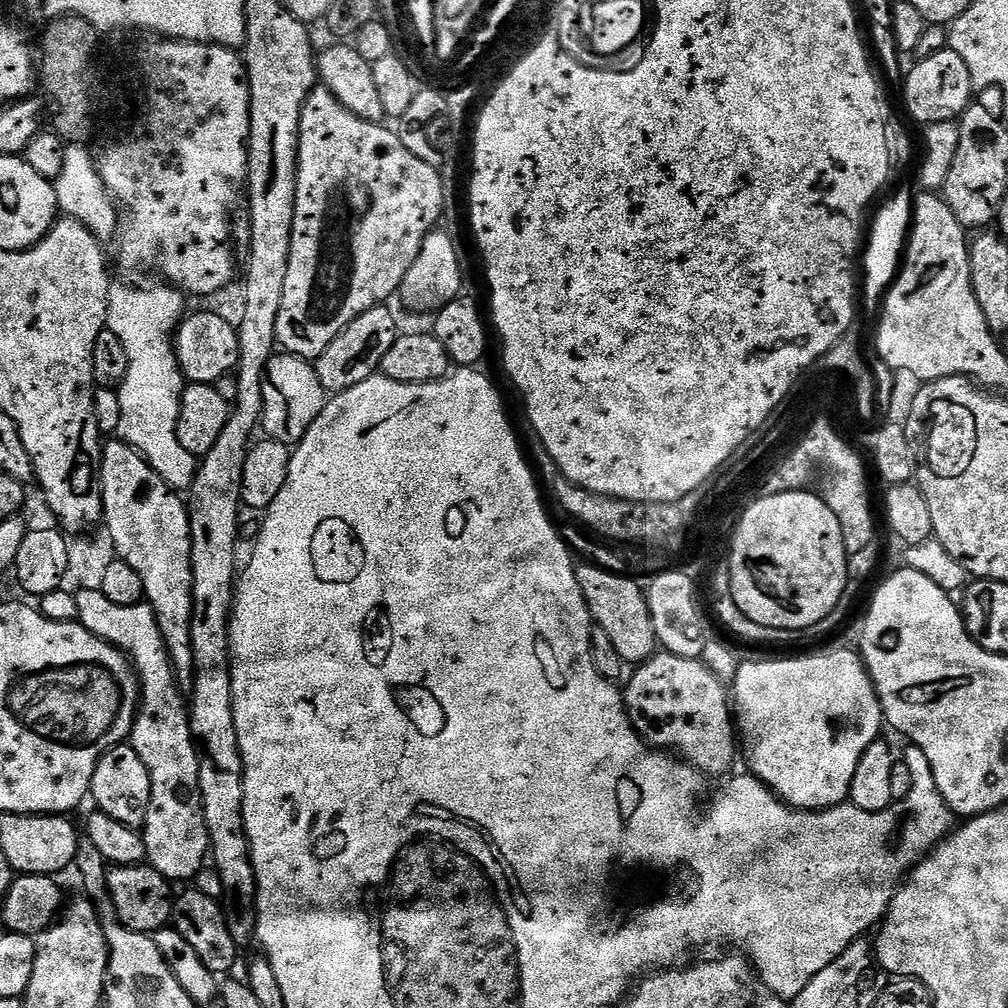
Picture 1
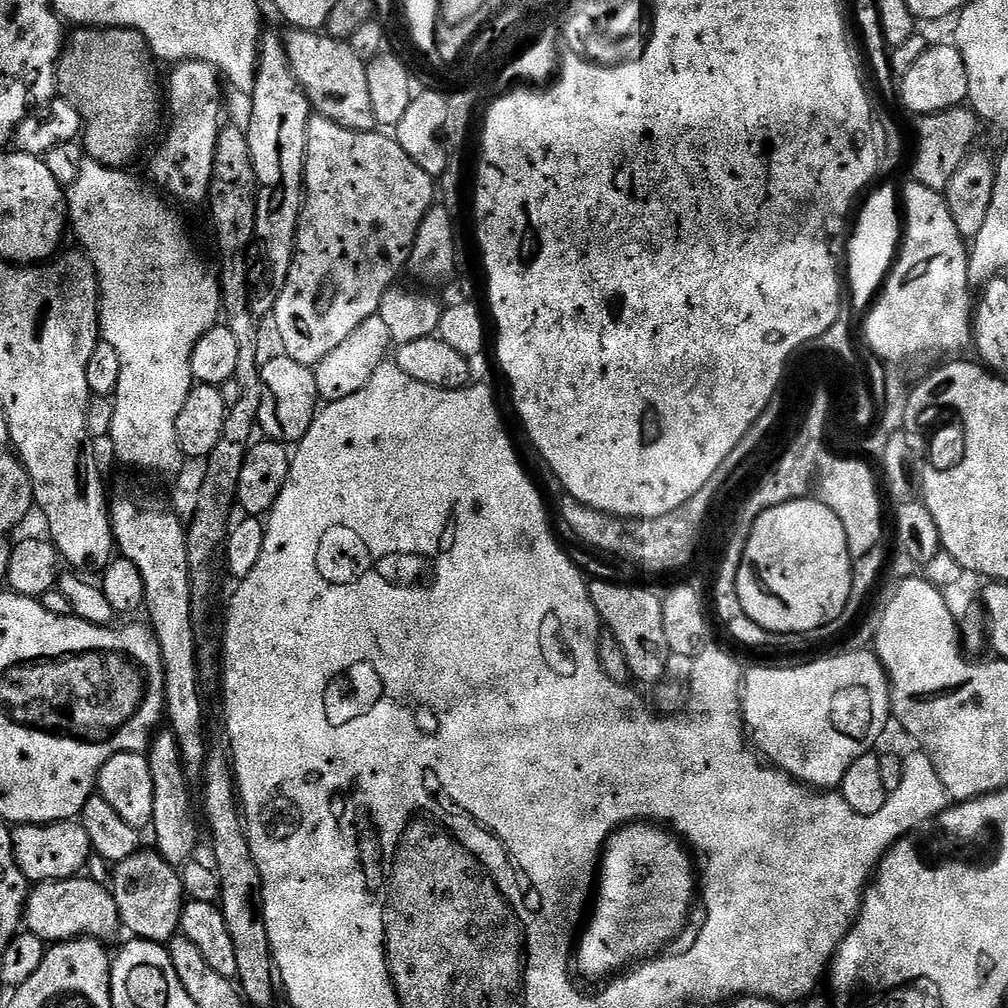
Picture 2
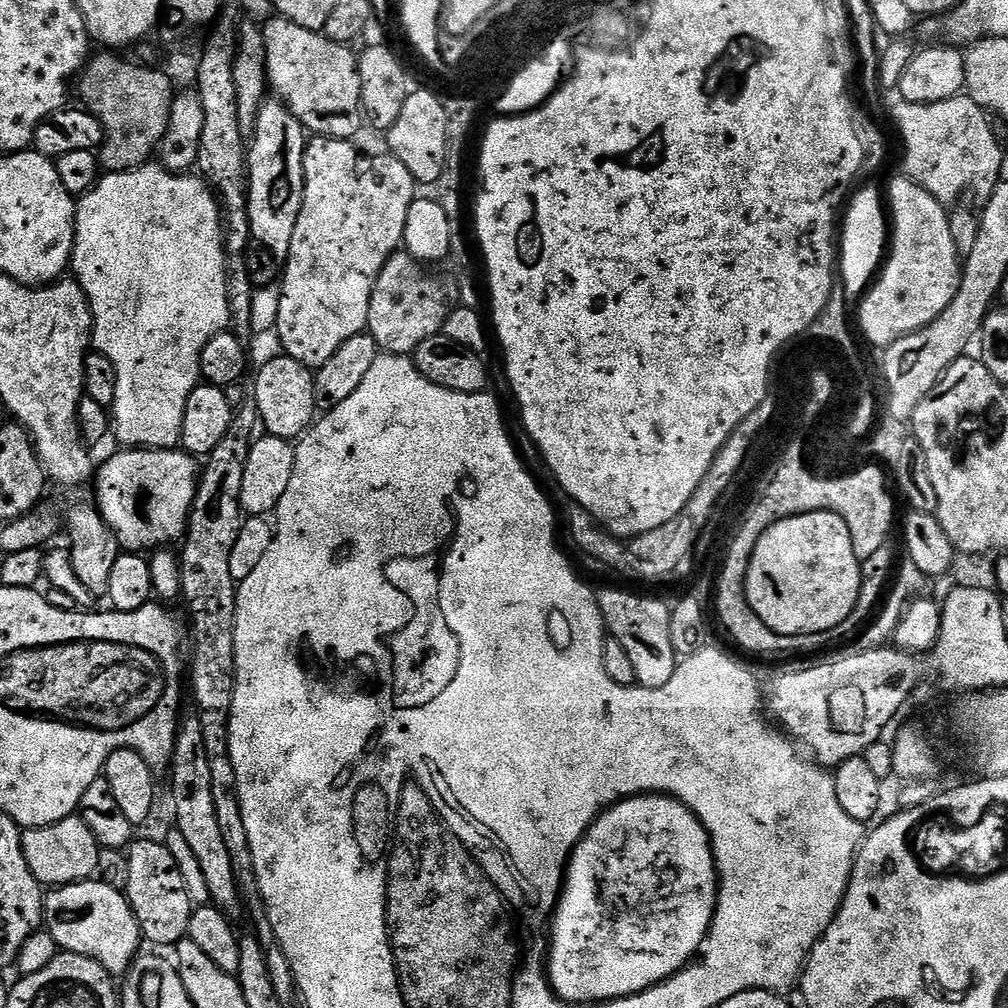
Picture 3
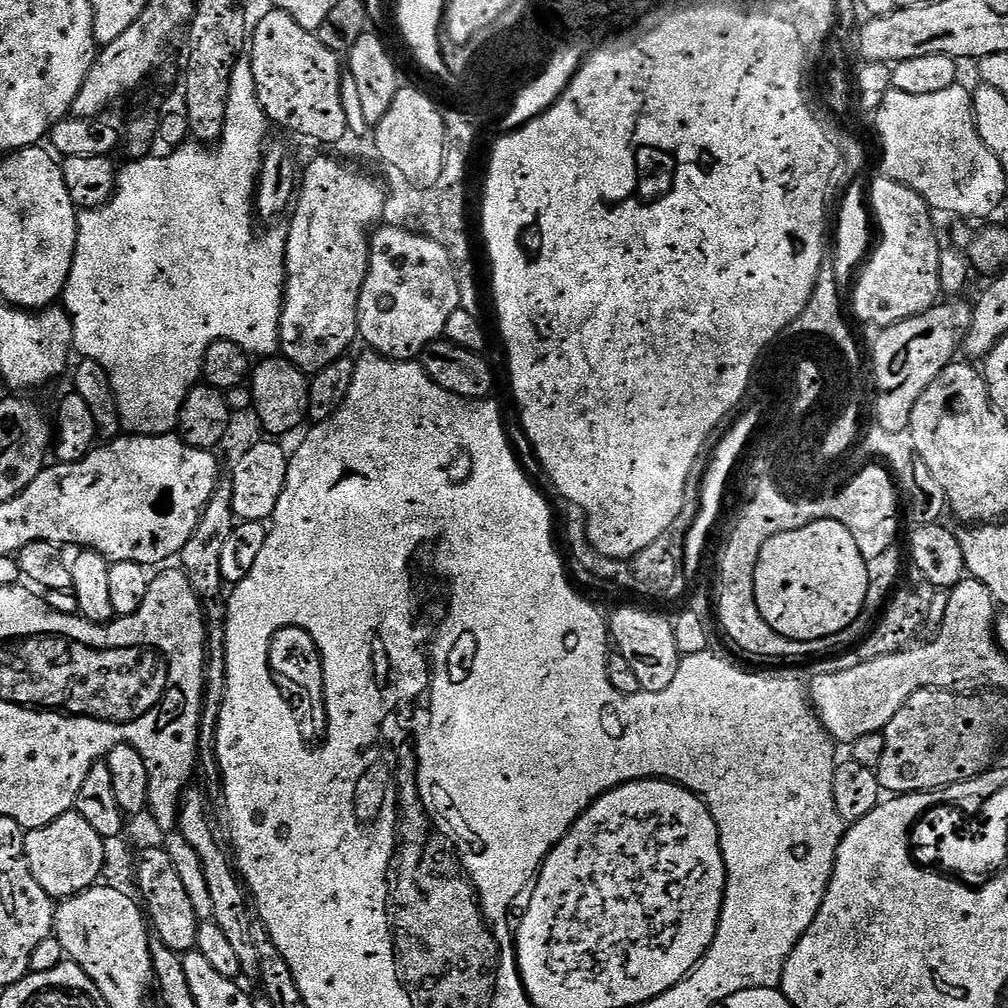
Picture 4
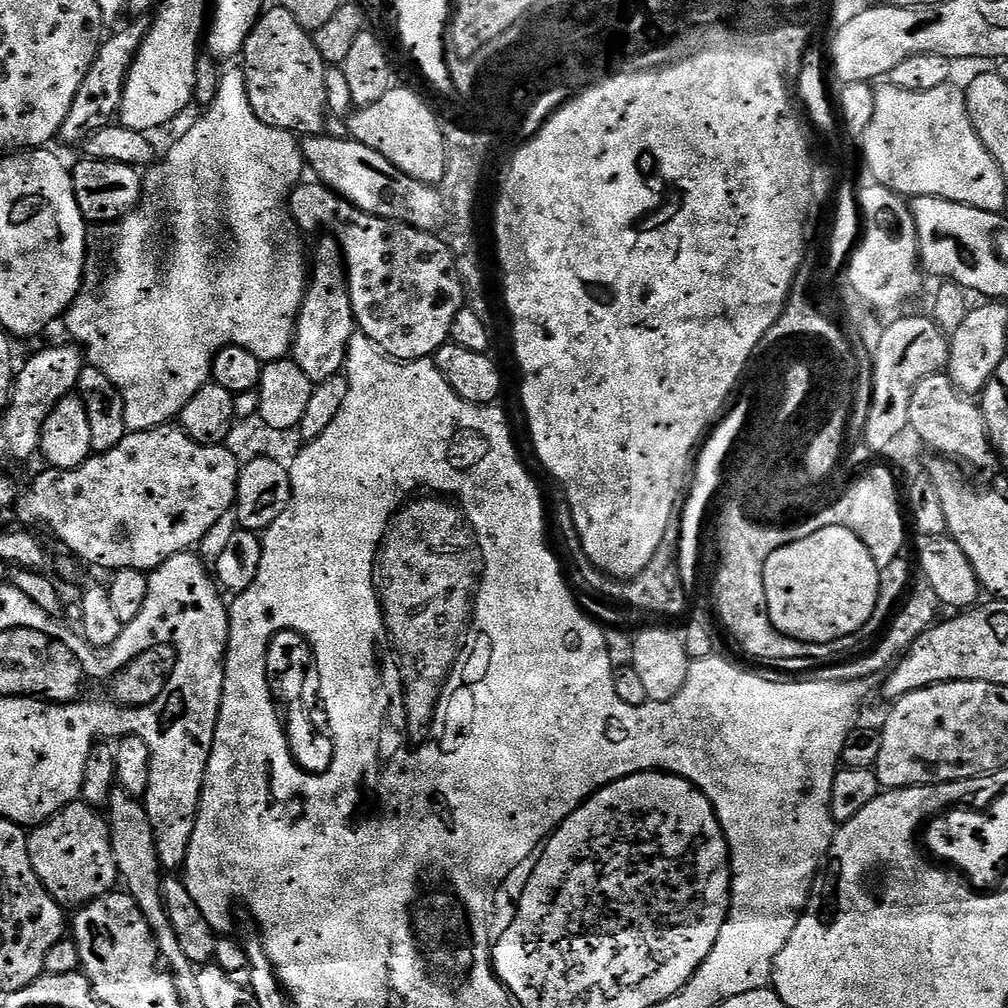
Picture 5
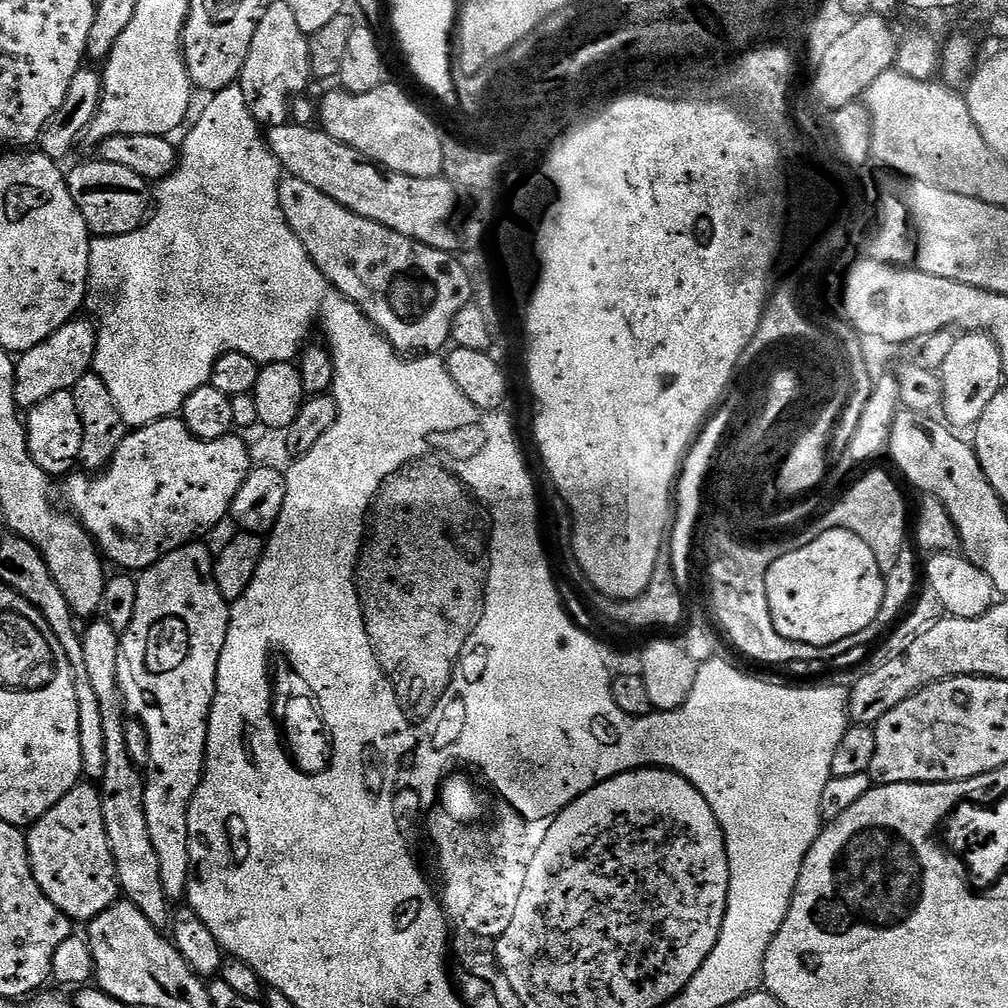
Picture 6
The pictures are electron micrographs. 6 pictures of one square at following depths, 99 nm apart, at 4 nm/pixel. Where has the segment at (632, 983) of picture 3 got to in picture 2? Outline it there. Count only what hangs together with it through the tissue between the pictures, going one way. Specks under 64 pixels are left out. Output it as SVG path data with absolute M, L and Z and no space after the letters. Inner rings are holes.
M624 825L613 832L602 853L598 887L594 892L594 907L574 948L575 971L579 975L581 972L588 980L603 981L663 953L671 945L668 943L687 926L688 915L692 912L692 899L695 896L697 899L698 876L693 864L693 857L685 845L674 842L672 836L664 836L664 832L656 832L656 828Z

